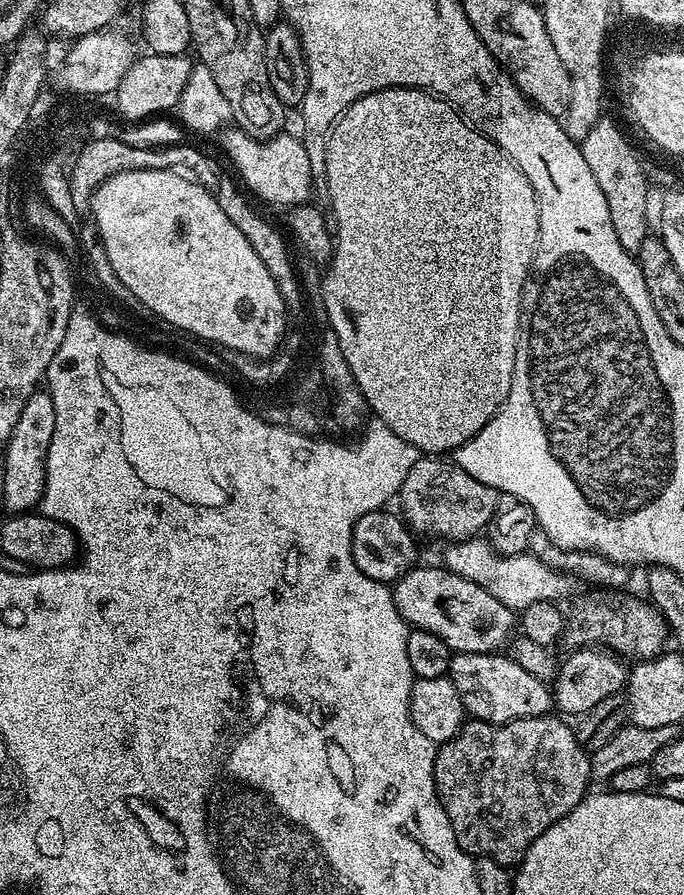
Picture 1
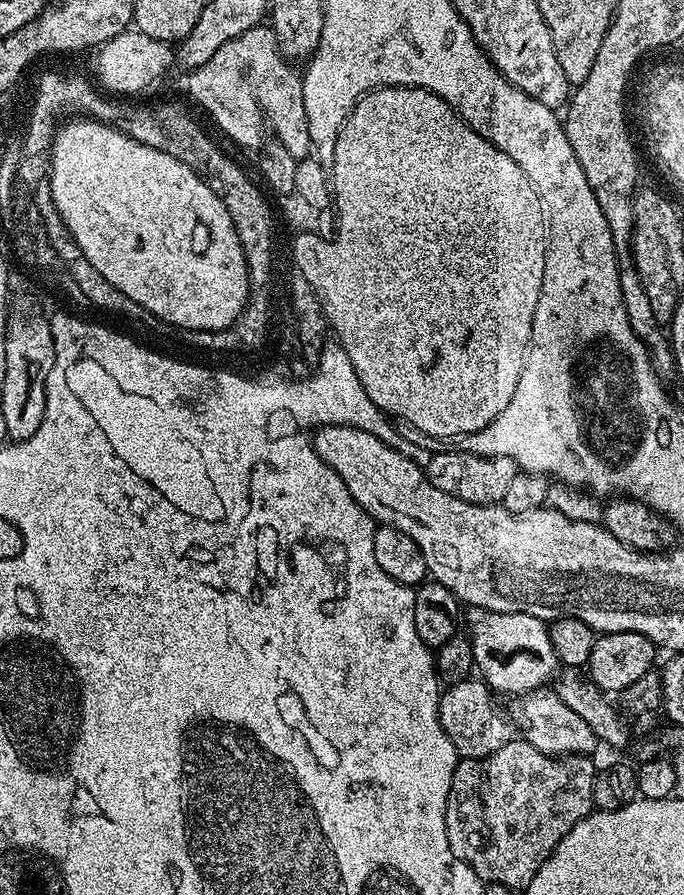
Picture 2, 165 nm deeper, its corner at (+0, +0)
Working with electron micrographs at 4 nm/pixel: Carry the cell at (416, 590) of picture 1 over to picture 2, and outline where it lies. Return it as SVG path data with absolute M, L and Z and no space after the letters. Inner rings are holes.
M469 607L467 612L466 632L472 641L472 659L489 688L520 698L553 683L558 661L545 621L521 612L495 612L474 607Z

